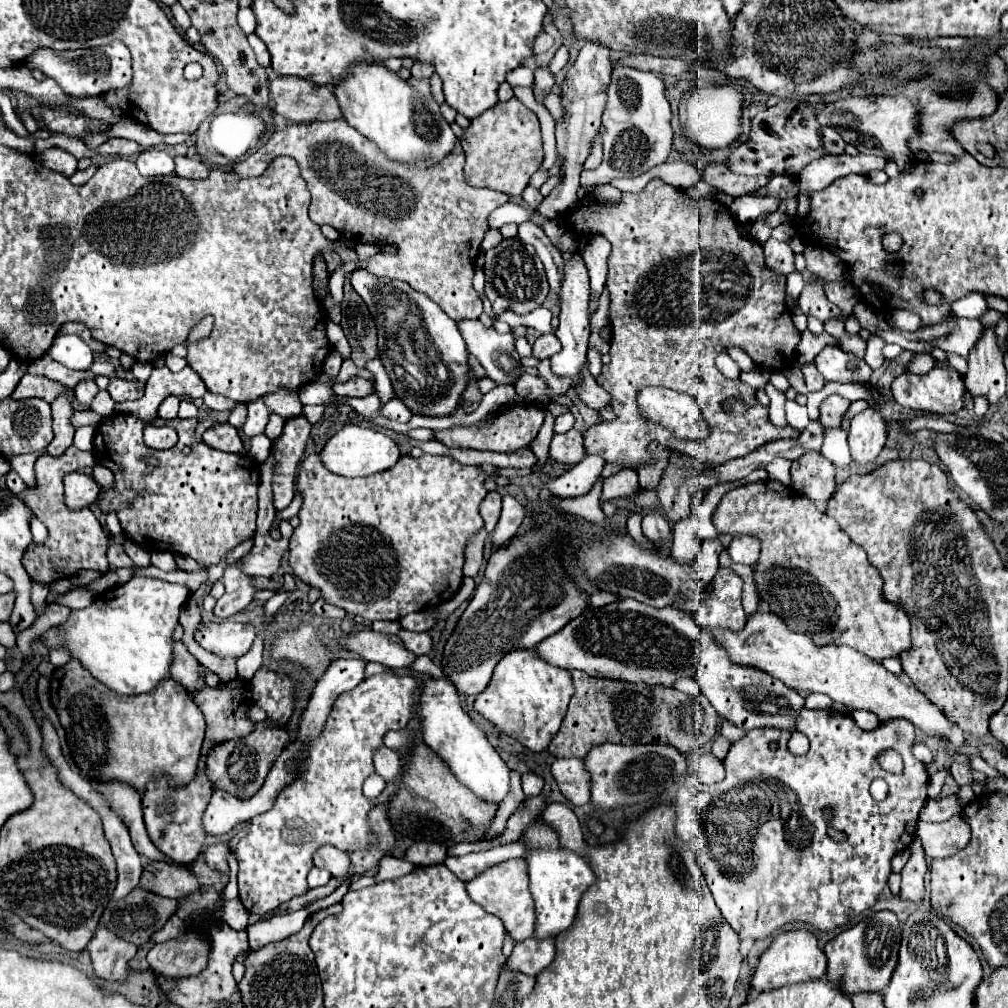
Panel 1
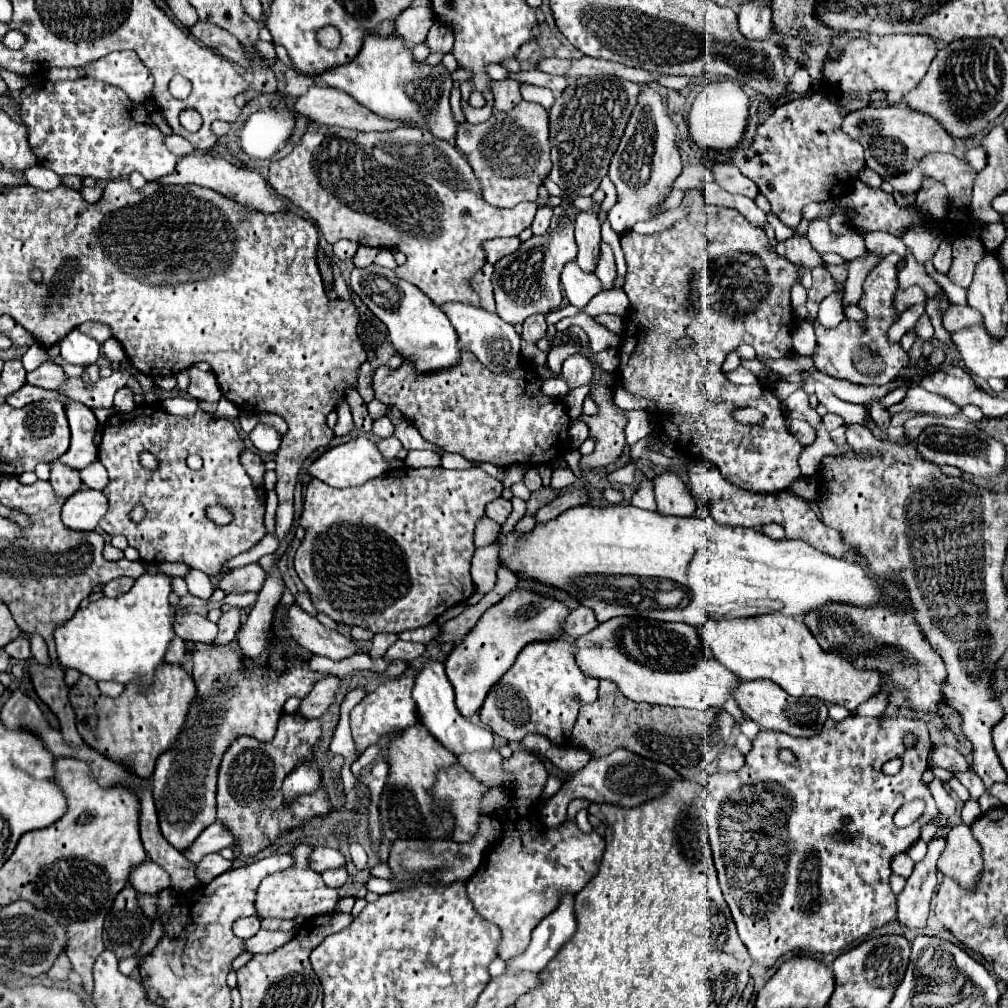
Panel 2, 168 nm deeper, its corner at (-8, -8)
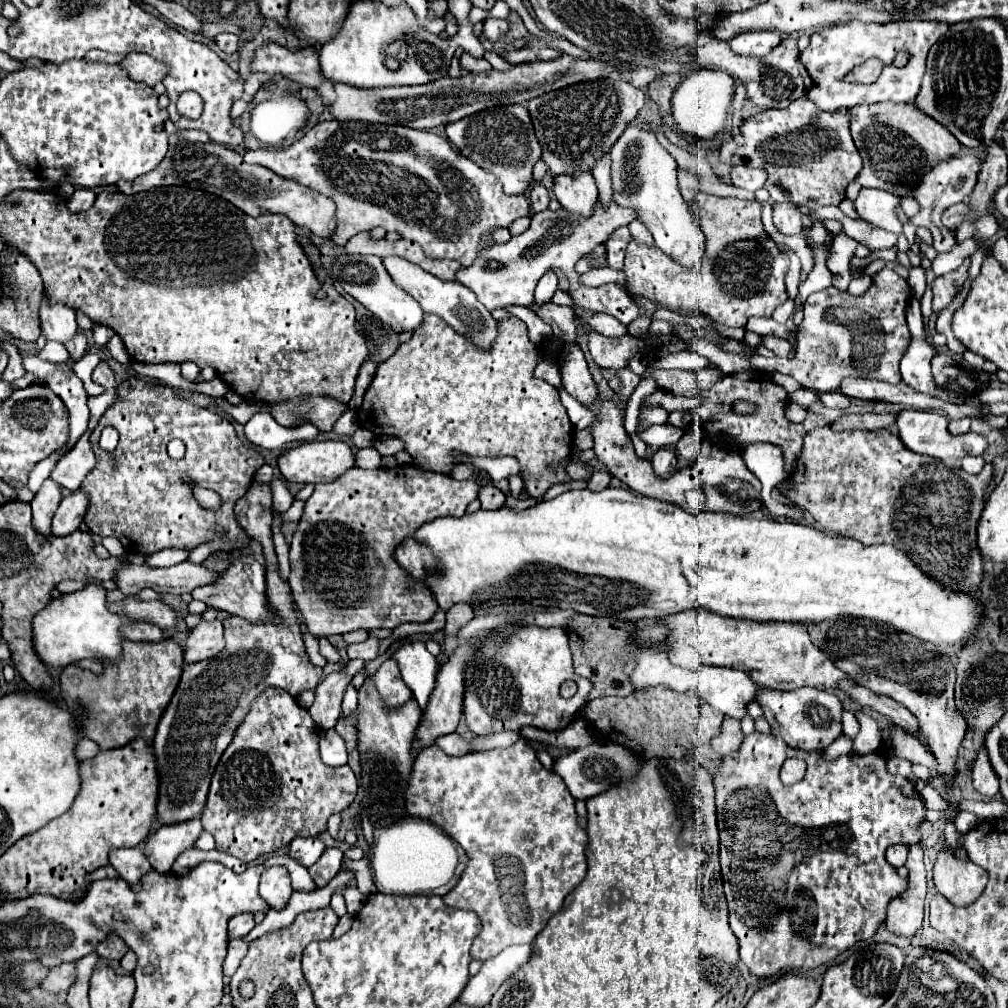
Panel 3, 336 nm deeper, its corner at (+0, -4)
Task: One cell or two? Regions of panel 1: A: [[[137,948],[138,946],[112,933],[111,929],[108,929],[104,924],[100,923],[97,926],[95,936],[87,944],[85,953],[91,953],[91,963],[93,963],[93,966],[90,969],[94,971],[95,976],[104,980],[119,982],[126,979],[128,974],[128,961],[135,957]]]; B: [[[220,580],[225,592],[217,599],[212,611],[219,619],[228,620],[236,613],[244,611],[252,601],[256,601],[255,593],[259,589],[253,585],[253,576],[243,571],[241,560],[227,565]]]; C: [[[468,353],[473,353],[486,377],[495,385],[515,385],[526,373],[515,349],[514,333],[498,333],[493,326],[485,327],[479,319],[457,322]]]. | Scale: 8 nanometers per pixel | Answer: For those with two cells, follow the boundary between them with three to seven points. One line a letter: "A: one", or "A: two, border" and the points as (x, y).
A: one
B: one
C: one

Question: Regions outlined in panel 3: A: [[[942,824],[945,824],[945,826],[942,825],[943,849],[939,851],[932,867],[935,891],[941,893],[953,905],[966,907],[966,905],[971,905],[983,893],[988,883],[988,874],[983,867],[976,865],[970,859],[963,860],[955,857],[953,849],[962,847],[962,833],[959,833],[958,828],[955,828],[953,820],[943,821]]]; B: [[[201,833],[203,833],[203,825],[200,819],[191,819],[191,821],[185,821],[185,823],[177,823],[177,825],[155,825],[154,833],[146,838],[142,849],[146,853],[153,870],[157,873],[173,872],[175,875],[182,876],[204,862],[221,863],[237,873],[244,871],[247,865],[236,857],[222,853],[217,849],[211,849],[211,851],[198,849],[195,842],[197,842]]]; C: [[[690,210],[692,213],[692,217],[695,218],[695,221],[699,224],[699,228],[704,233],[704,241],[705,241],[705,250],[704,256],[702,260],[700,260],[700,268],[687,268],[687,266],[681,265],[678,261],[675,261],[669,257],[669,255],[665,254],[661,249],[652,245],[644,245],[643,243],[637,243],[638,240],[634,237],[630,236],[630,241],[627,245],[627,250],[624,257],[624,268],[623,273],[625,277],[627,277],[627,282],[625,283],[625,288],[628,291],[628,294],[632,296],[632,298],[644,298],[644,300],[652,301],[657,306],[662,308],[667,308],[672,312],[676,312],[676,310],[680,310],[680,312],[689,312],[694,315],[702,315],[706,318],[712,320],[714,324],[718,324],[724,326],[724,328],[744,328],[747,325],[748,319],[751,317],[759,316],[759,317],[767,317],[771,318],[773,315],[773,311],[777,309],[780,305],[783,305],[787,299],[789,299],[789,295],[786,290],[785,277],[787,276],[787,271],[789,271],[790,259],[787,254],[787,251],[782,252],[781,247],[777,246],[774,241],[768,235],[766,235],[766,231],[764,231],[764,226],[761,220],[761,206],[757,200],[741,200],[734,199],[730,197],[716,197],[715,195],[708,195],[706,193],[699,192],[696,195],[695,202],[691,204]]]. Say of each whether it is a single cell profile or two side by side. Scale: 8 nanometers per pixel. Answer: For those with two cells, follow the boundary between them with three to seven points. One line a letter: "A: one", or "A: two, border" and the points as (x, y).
A: one
B: two, border (195, 847), (191, 846), (174, 861), (171, 865), (172, 871)
C: one

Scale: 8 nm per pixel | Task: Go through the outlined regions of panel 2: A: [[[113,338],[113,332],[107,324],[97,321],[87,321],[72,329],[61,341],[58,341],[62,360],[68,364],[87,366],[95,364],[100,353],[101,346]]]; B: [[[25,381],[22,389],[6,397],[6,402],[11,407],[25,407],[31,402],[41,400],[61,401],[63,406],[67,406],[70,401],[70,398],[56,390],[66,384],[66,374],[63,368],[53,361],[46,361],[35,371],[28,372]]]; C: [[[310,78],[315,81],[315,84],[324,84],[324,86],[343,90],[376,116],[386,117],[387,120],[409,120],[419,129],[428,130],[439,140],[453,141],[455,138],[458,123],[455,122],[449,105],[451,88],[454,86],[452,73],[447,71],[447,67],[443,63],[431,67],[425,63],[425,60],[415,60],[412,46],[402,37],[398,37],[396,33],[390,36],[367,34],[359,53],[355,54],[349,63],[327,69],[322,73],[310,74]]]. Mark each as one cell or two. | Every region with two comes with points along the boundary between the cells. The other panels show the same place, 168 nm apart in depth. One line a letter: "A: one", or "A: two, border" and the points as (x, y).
A: two, border (77, 328), (84, 334), (91, 336), (100, 346)
B: two, border (26, 384), (41, 387), (55, 390)
C: one

